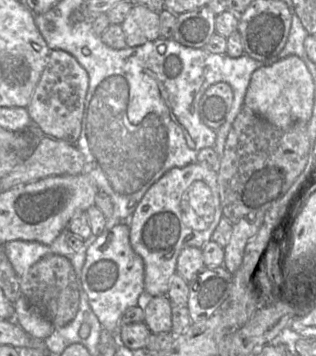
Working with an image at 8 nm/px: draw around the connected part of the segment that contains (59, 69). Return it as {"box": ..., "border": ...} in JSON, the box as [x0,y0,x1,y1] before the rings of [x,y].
{"box":[26,50,88,144],"border":[[[51,50],[26,108],[32,121],[31,126],[46,136],[75,144],[81,133],[88,85],[87,71],[71,54],[63,50]]]}

